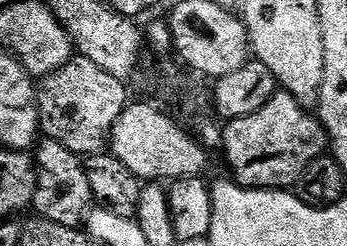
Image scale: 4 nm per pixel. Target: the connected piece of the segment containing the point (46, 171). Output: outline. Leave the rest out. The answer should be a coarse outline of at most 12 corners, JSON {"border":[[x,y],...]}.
{"border":[[43,138],[33,210],[81,228],[93,206],[79,154]]}

